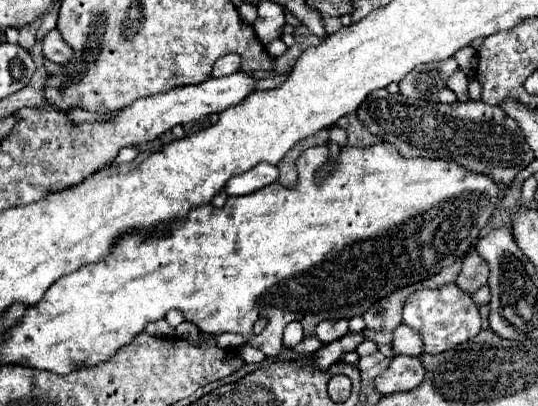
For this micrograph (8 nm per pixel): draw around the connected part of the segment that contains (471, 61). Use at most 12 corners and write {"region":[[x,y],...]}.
{"region":[[464,47],[454,55],[460,69],[476,75],[478,55],[474,47]]}

